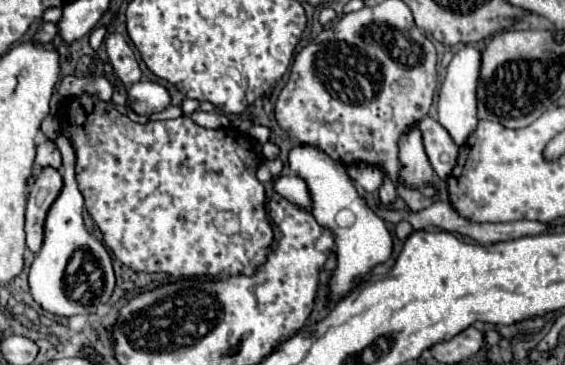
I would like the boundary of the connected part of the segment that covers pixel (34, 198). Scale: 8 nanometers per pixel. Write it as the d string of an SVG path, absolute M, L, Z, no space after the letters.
M43 167L37 173L37 179L31 187L29 201L27 201L27 213L25 213L25 233L27 233L27 247L33 253L39 253L43 245L43 227L45 217L53 205L53 201L59 197L63 185L61 185L61 173L53 167Z

